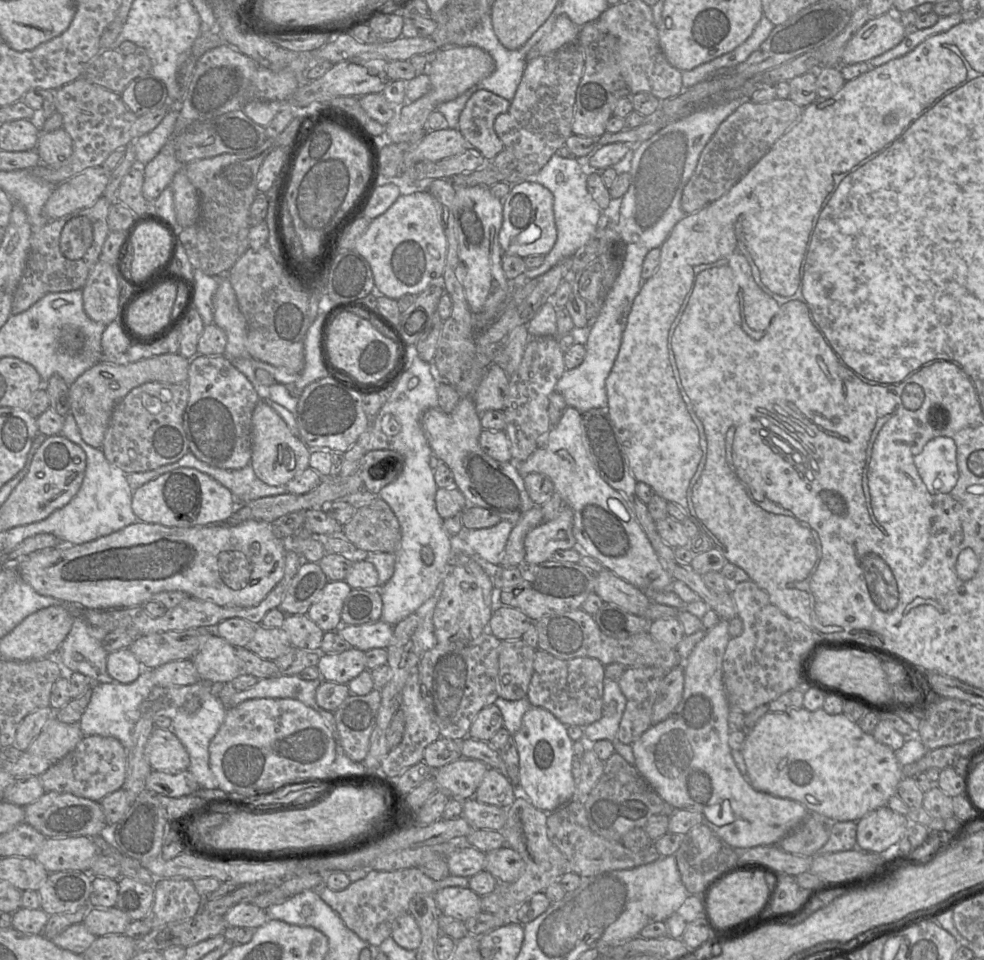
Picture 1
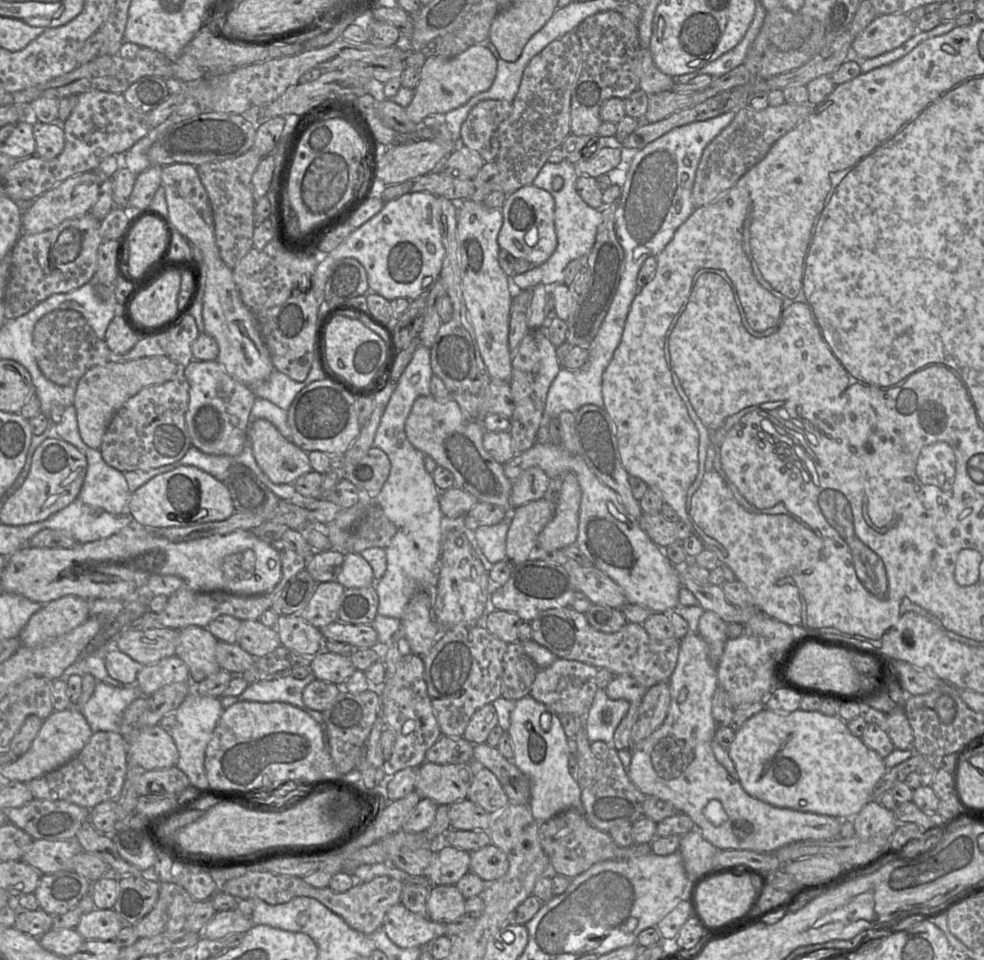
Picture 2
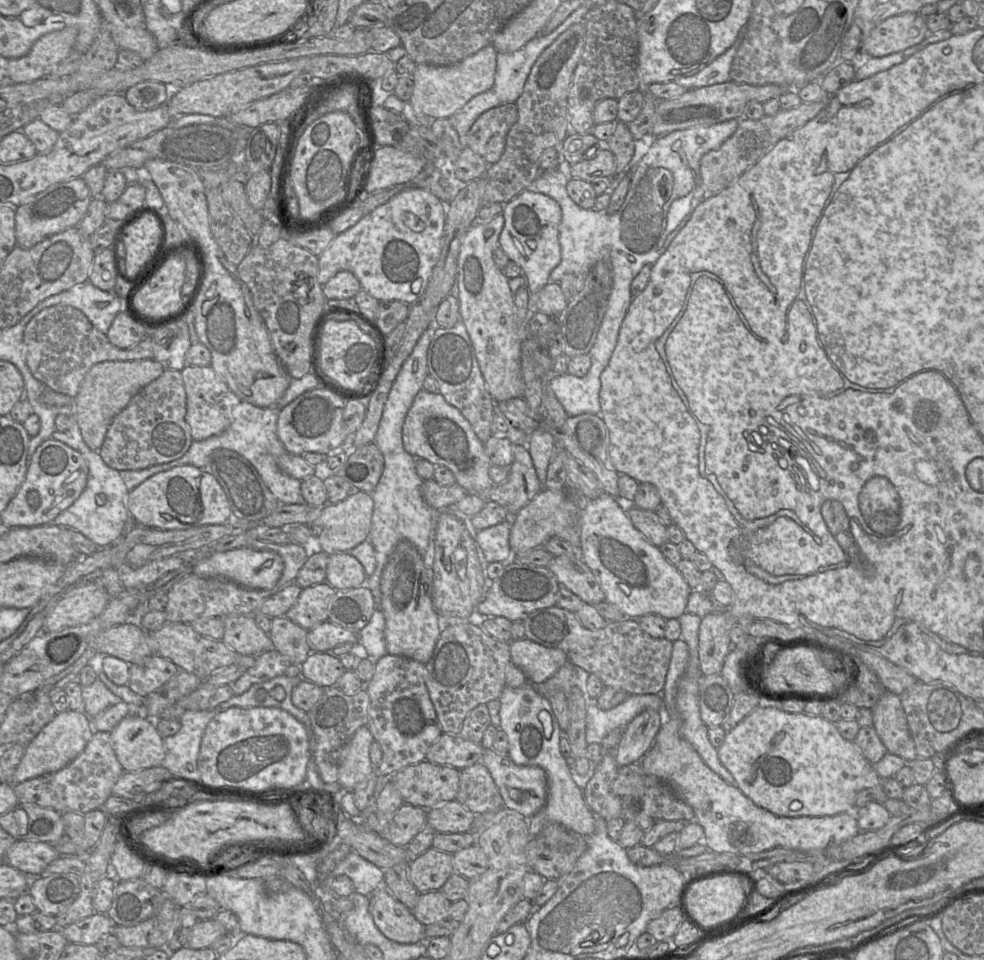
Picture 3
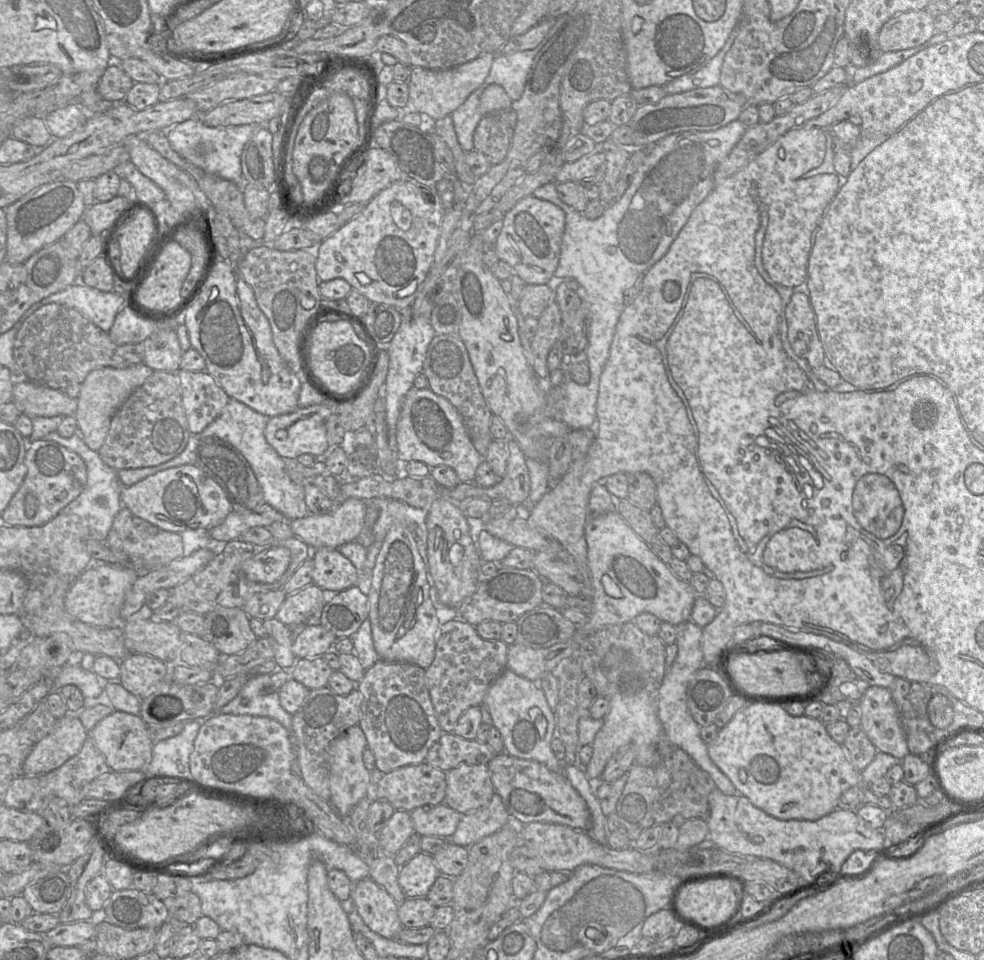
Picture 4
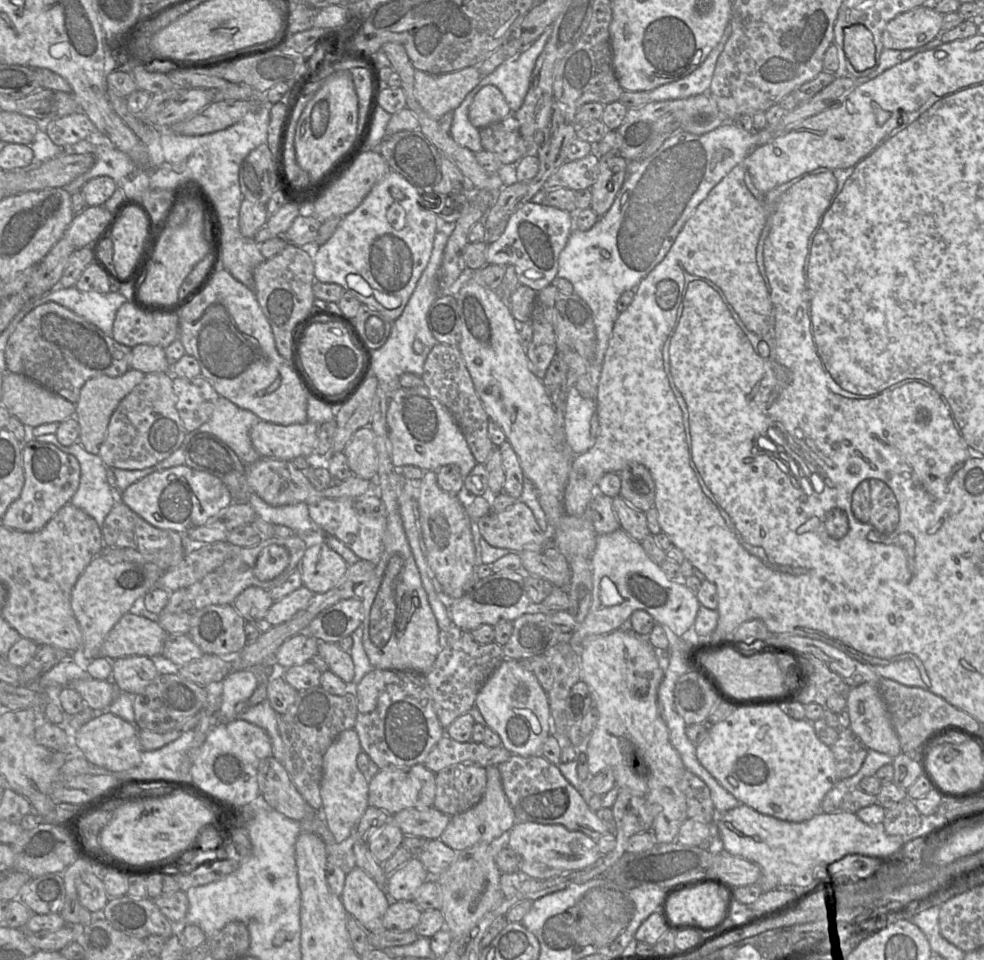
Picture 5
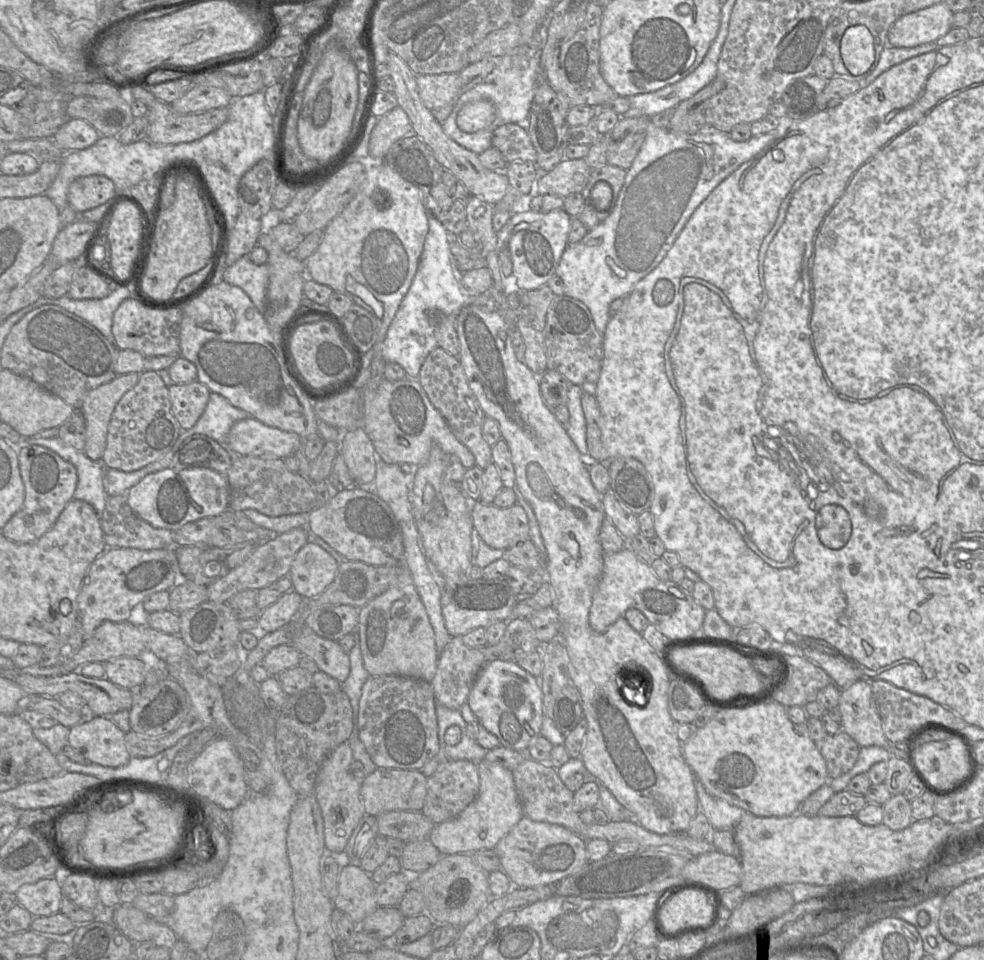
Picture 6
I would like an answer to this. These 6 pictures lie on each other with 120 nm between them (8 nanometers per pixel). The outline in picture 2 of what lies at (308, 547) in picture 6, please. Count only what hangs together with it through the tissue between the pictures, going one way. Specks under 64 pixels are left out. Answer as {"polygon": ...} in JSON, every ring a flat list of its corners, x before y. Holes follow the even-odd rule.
{"polygon":[[354,552,344,554,344,561,336,581,346,589,374,586,376,582,369,563]]}

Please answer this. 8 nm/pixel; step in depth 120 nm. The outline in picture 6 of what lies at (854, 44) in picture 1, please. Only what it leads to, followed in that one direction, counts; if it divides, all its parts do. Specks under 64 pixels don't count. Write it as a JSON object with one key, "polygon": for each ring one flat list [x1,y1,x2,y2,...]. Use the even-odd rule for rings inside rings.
{"polygon":[[945,2,901,15,890,27,887,44,916,47,936,42,952,28,953,12]]}

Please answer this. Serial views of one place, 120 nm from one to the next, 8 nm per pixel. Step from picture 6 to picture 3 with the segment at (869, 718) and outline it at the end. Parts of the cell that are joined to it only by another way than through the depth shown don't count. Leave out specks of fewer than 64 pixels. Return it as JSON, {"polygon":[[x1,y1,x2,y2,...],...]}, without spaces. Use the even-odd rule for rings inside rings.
{"polygon":[[886,691,872,708,873,727,888,752,907,762,917,758,906,713,898,695]]}

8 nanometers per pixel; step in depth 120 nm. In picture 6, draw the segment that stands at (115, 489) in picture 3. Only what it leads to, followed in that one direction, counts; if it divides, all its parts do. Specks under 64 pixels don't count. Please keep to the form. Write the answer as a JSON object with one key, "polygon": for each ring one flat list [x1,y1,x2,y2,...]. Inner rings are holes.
{"polygon":[[30,438,25,443,48,448,71,463,77,471,77,486,74,499,89,503,101,515,105,509,108,494,105,491,104,465,88,458,84,451,67,446,59,438]]}

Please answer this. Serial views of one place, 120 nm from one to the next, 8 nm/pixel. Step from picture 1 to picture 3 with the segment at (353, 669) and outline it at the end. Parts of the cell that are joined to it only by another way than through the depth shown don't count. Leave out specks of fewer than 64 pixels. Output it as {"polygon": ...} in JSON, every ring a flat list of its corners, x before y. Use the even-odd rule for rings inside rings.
{"polygon":[[332,650,311,652,300,664,302,678,322,688,336,686,346,669]]}

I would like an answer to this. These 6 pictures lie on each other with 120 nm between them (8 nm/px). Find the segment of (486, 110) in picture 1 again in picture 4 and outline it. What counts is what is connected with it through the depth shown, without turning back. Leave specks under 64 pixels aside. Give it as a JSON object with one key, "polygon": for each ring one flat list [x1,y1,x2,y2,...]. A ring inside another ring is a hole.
{"polygon":[[512,109,490,113,482,117,474,134,474,149,485,155,491,165,501,163,508,152,517,114]]}

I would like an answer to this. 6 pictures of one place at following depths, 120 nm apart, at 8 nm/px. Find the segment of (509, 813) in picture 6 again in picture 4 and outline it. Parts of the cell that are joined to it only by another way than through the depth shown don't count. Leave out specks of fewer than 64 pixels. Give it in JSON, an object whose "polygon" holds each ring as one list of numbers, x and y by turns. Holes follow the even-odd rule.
{"polygon":[[494,793,489,804,461,816,457,829,449,841,455,845,470,847,509,822,510,815,501,797]]}

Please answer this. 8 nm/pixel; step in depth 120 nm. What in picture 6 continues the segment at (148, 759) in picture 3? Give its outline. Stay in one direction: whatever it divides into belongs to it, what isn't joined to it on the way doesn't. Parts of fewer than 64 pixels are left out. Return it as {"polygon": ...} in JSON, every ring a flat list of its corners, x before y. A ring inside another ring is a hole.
{"polygon":[[94,716,70,728,68,744,89,763,118,767,128,763,131,758,125,735,110,717]]}

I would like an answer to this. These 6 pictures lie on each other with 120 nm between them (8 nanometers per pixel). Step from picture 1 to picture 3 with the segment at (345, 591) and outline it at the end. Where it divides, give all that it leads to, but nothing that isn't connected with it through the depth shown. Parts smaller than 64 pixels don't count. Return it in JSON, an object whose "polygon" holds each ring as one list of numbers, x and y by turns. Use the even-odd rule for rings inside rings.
{"polygon":[[327,582,303,588,285,617,309,631,316,625,328,621,329,605,335,592,336,589]]}

